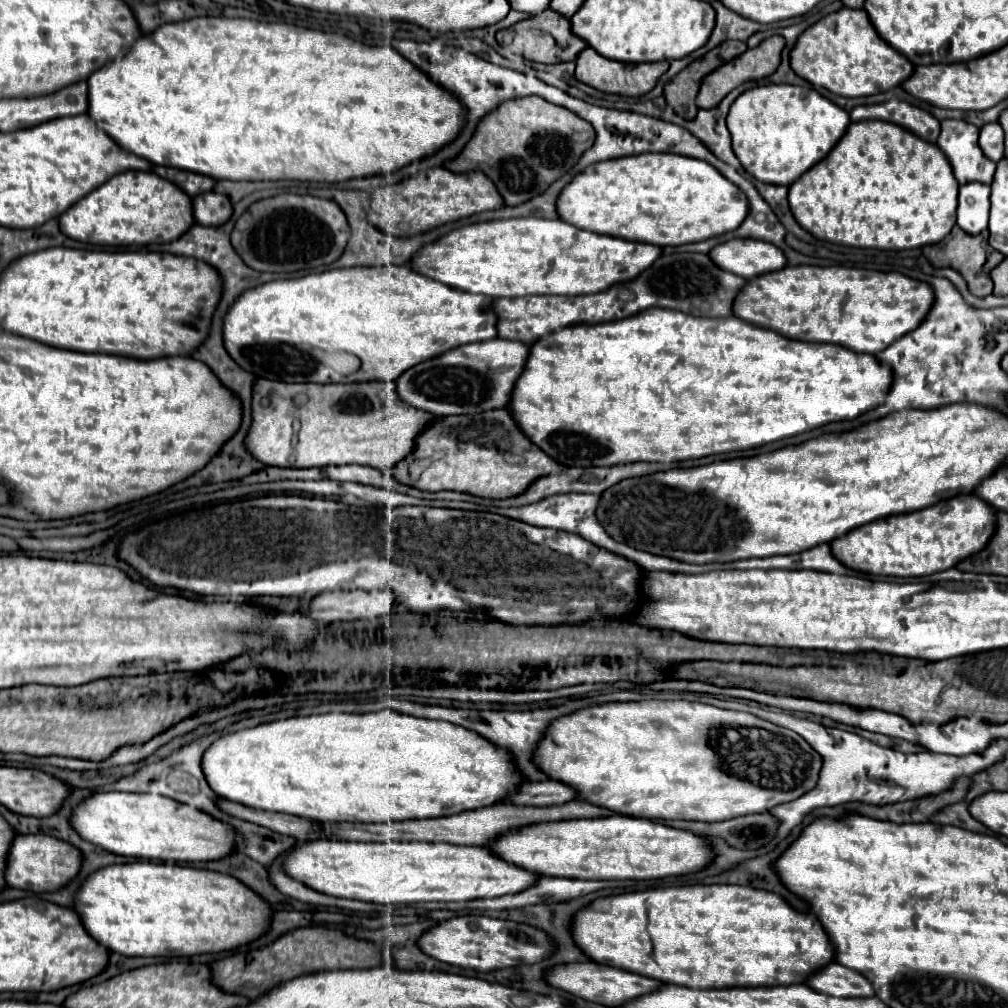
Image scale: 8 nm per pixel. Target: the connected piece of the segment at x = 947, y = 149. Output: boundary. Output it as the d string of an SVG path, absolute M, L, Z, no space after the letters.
M943 120L939 148L947 154L959 184L983 182L991 184L995 162L991 162L979 146L979 128L965 120Z

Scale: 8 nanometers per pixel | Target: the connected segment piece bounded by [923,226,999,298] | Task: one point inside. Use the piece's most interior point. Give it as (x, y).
(970, 255)

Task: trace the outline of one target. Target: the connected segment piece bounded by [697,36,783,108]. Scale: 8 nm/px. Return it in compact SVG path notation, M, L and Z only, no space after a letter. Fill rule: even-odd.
M769 36L765 38L757 48L743 52L741 56L733 58L731 62L725 62L723 66L719 66L717 70L713 70L711 74L707 74L701 82L701 90L697 94L697 106L699 108L715 108L733 88L741 86L747 80L759 80L765 78L769 74L773 74L779 66L781 60L781 50L783 50L783 38L781 36Z

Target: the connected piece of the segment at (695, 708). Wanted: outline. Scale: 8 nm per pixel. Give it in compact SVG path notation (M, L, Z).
M643 700L643 702L609 702L609 704L601 704L601 706L591 706L591 708L583 708L581 712L575 712L573 716L565 716L565 720L557 720L557 724L553 724L553 728L549 728L549 736L545 736L545 740L541 740L541 768L545 768L545 772L549 772L551 778L577 788L581 800L609 808L613 812L621 812L621 814L635 816L635 818L717 822L717 820L731 820L733 816L769 812L773 806L797 800L799 796L807 794L817 784L819 770L821 770L821 756L799 734L793 734L791 730L781 728L763 718L757 718L755 714L749 714L749 712L721 710L721 708L715 708L709 704L685 702L685 700L675 700L675 702Z

